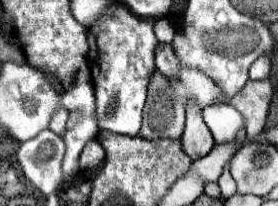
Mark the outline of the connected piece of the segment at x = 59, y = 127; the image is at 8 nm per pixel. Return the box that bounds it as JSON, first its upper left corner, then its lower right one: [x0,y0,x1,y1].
[49,108,67,134]

